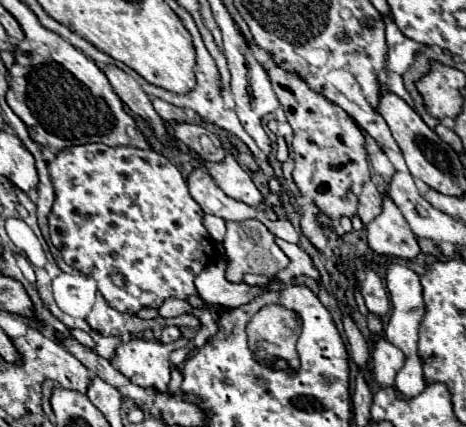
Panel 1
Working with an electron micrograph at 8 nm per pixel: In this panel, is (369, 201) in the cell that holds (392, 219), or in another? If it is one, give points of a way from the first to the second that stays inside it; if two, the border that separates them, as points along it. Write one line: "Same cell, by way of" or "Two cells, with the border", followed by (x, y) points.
Two cells, with the border (365, 227), (372, 220), (374, 220), (376, 216), (380, 215), (383, 204), (381, 194)

